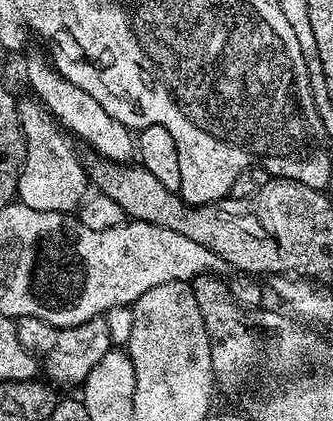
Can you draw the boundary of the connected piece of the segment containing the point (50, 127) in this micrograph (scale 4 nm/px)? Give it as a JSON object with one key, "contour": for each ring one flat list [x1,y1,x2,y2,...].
{"contour":[[20,99,17,100,16,106,26,143,26,159,16,188,19,204,34,207,34,211,58,211,71,214,79,210,89,192,90,182,85,166,80,166,80,161,72,150,73,142,39,101]]}

